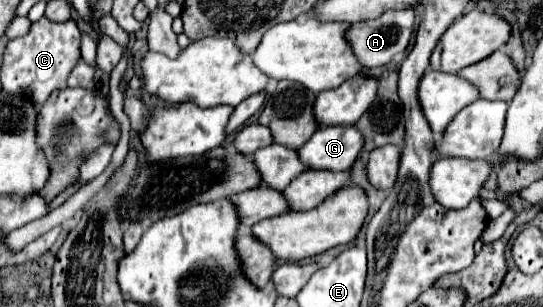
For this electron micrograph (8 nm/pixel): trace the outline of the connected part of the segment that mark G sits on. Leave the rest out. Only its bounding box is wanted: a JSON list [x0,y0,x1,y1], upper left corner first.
[297,125,365,171]

